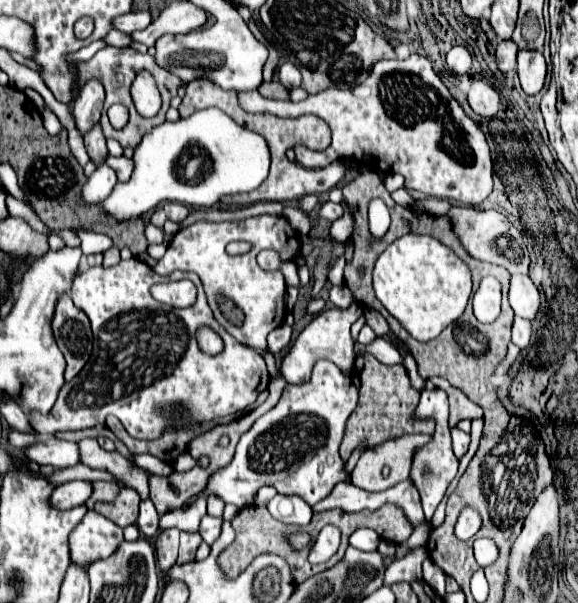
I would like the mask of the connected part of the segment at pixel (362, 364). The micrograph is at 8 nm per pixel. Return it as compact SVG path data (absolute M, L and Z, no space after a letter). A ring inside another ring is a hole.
M373 355L357 357L353 367L353 381L359 389L359 403L355 411L351 413L345 429L345 437L341 443L341 457L349 459L349 455L355 451L355 447L361 441L367 441L369 447L375 447L377 443L383 443L391 437L401 435L423 433L433 435L435 422L432 420L421 421L415 419L413 413L419 405L419 391L415 391L409 383L407 371L401 365L383 365ZM393 425L401 425L401 429L393 429Z

